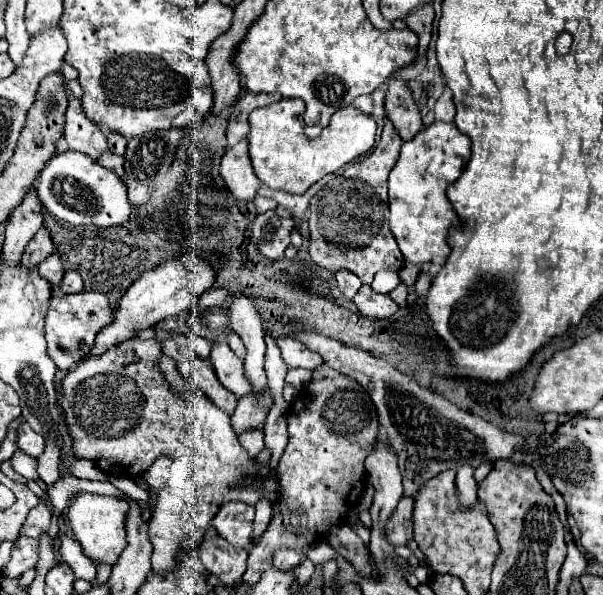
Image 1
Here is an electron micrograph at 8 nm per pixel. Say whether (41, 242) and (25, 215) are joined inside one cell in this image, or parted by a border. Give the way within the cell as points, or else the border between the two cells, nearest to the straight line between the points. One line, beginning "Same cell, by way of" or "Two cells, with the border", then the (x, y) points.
Two cells, with the border (21, 261), (25, 246), (33, 237), (33, 234), (44, 225)

